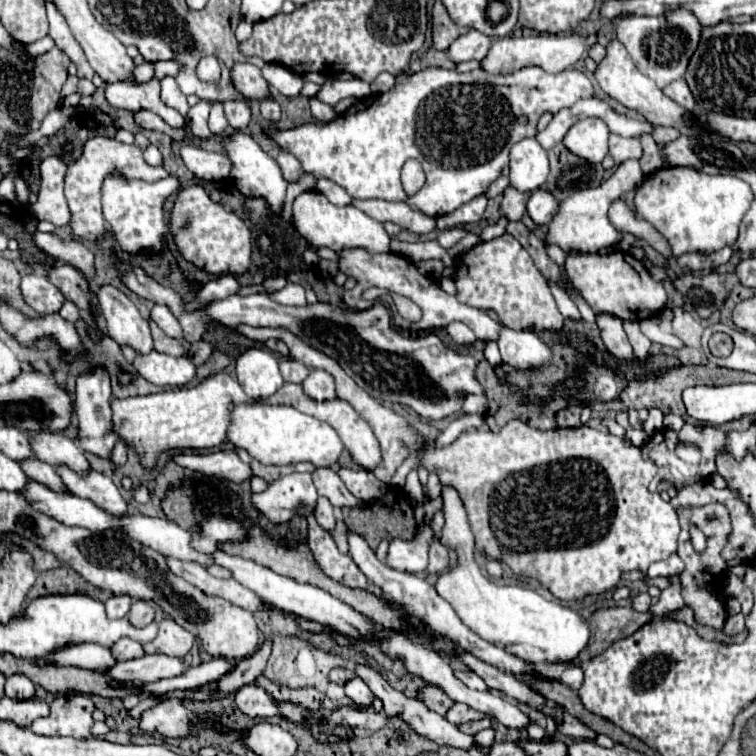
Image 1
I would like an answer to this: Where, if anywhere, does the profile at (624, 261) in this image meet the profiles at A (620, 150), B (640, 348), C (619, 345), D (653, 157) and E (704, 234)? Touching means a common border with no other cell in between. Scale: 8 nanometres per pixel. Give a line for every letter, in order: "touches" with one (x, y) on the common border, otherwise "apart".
A: apart
B: touches (630, 320)
C: touches (611, 315)
D: apart
E: apart

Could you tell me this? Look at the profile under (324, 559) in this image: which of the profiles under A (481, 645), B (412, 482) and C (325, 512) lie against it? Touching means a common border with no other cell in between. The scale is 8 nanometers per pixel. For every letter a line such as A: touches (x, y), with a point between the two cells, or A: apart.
A: touches (367, 577)
B: apart
C: touches (320, 525)

